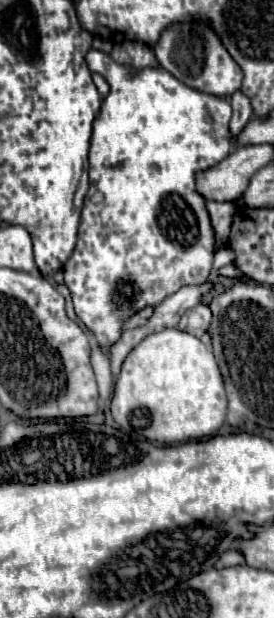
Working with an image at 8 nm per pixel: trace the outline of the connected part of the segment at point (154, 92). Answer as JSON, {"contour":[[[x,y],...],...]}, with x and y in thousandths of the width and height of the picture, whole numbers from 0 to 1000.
{"contour":[[[343,79],[314,89],[314,102],[328,115],[365,115],[401,138],[401,150],[372,160],[365,183],[343,193],[328,235],[328,299],[372,312],[372,328],[336,328],[336,319],[321,319],[299,338],[285,393],[234,429],[234,455],[263,474],[285,516],[387,565],[431,549],[445,516],[518,497],[577,494],[606,477],[679,461],[745,458],[766,445],[781,380],[752,325],[708,303],[708,280],[803,264],[832,251],[847,238],[832,206],[847,176],[832,160],[672,138],[599,108],[496,112]]]}

